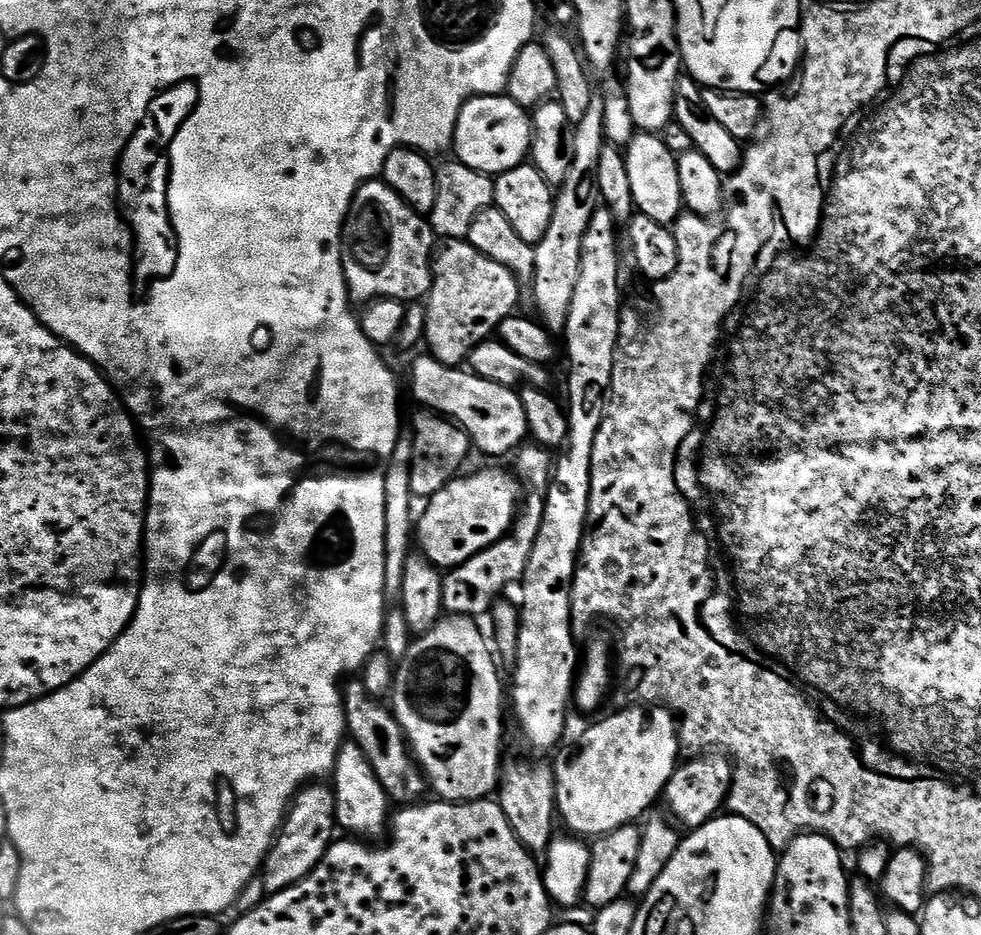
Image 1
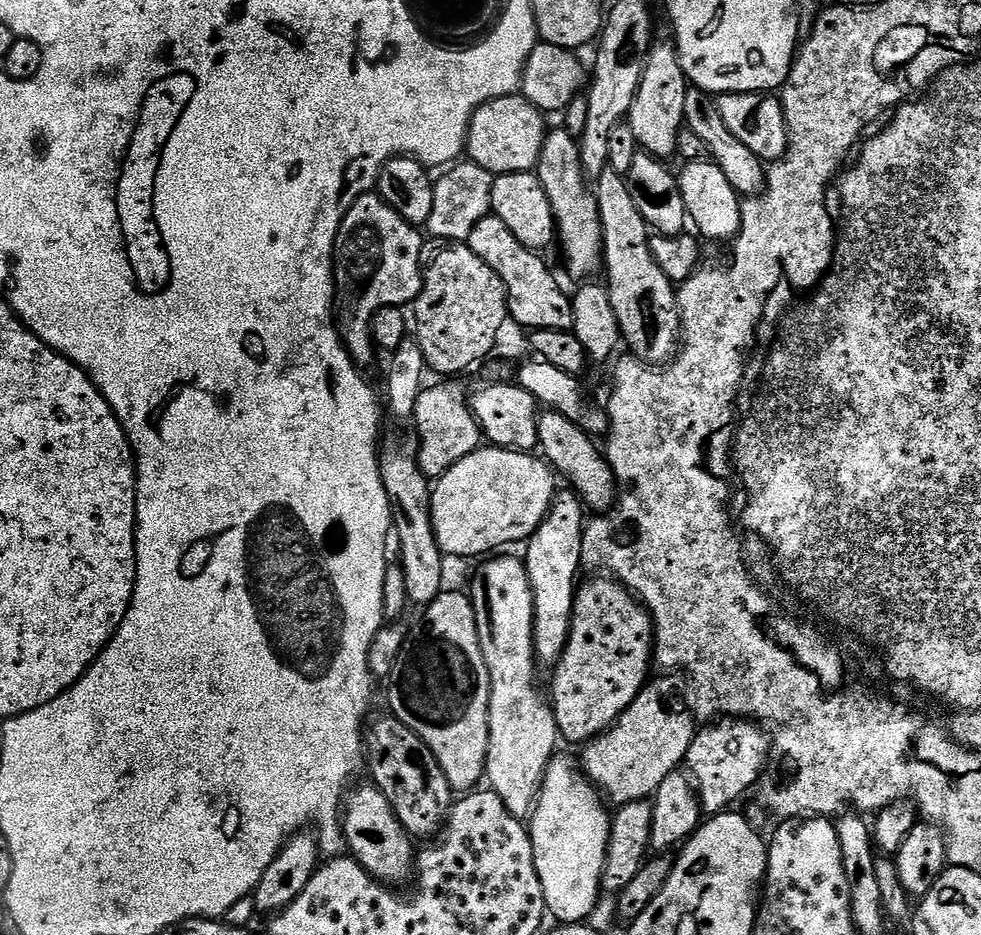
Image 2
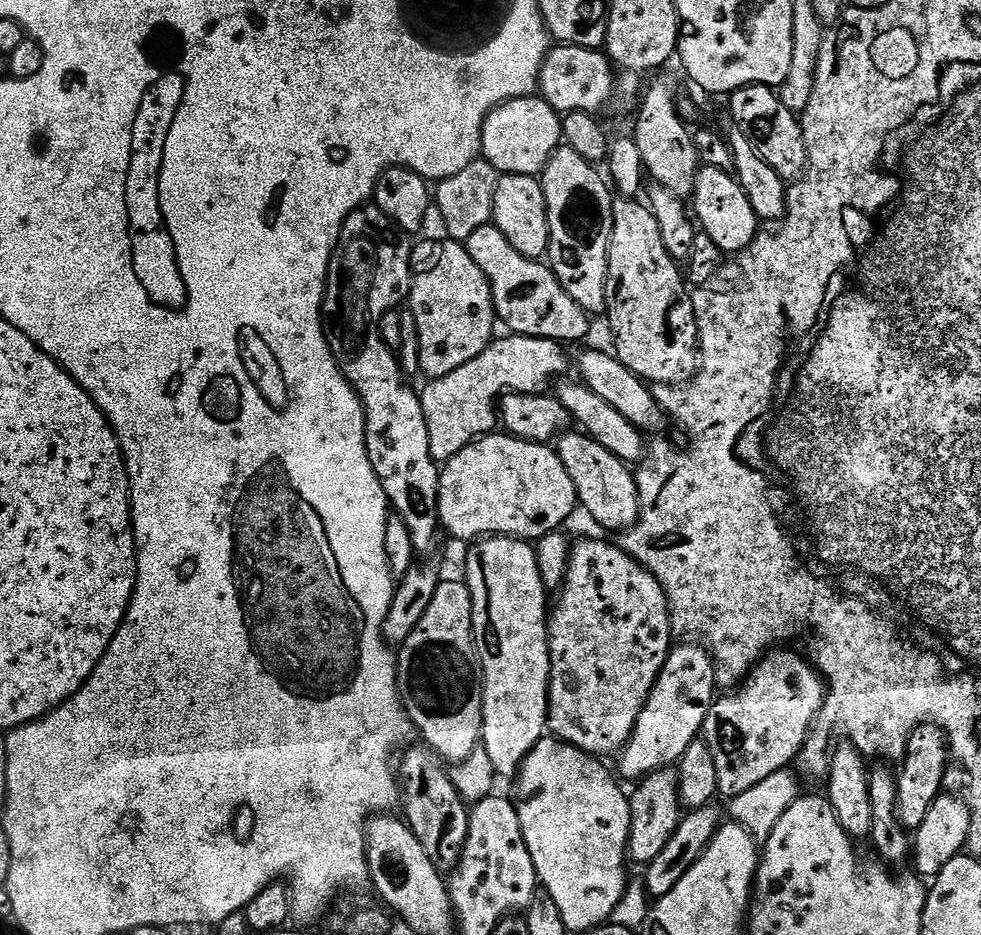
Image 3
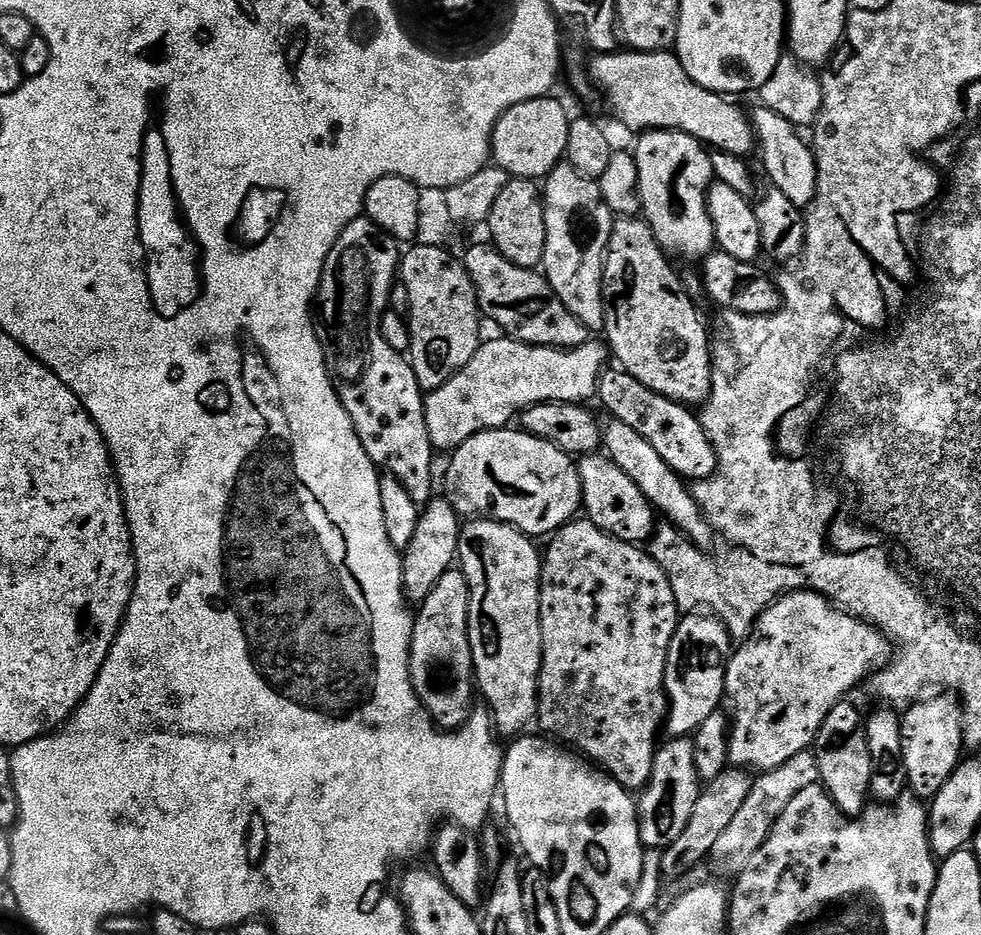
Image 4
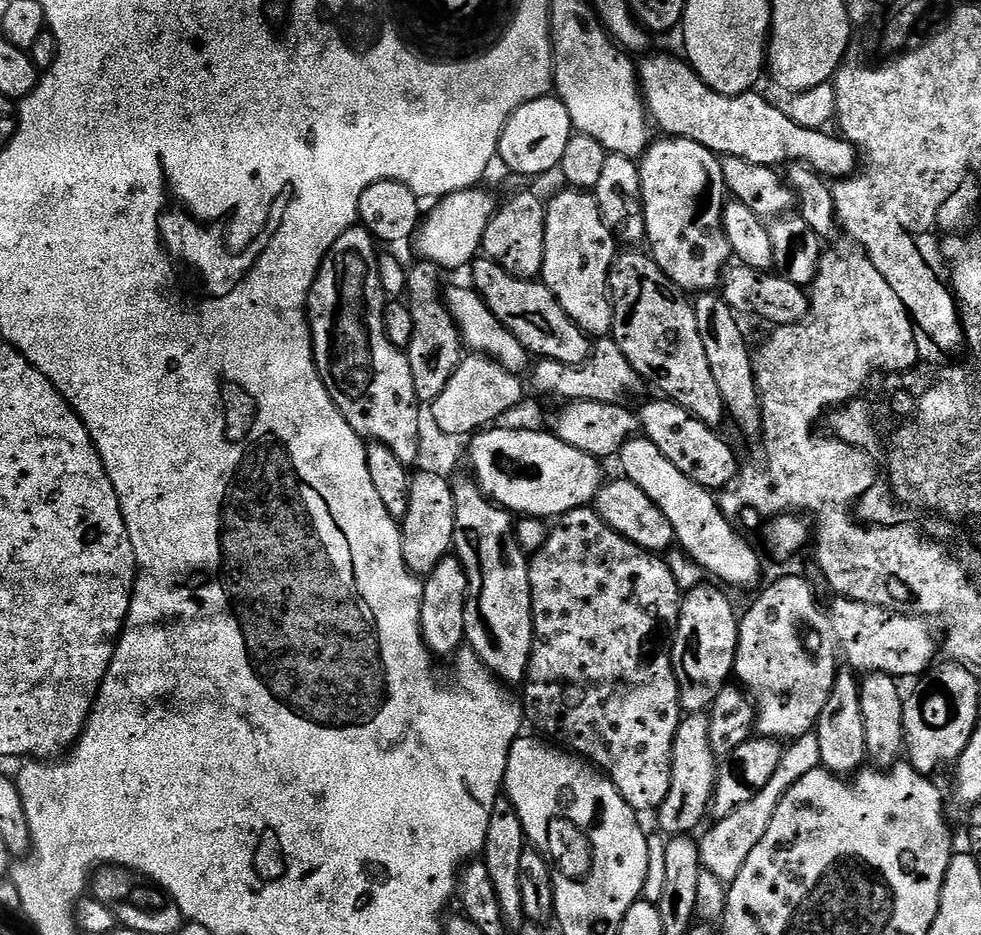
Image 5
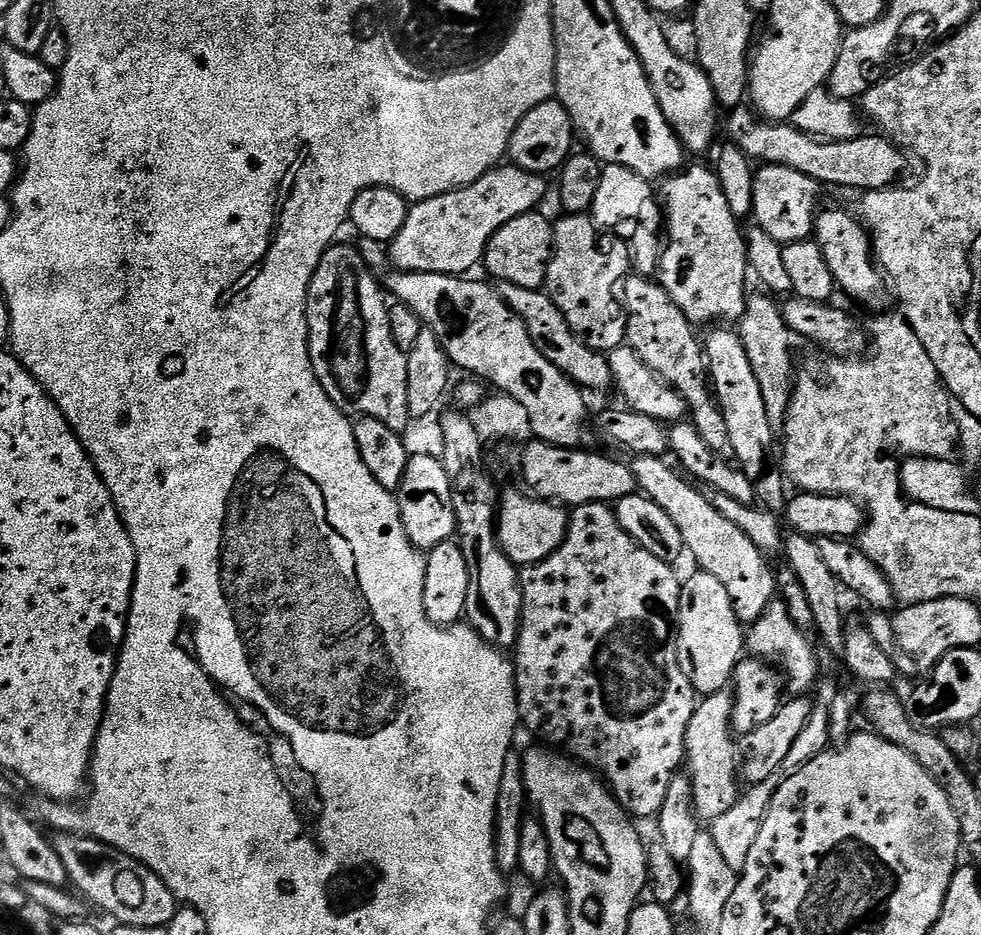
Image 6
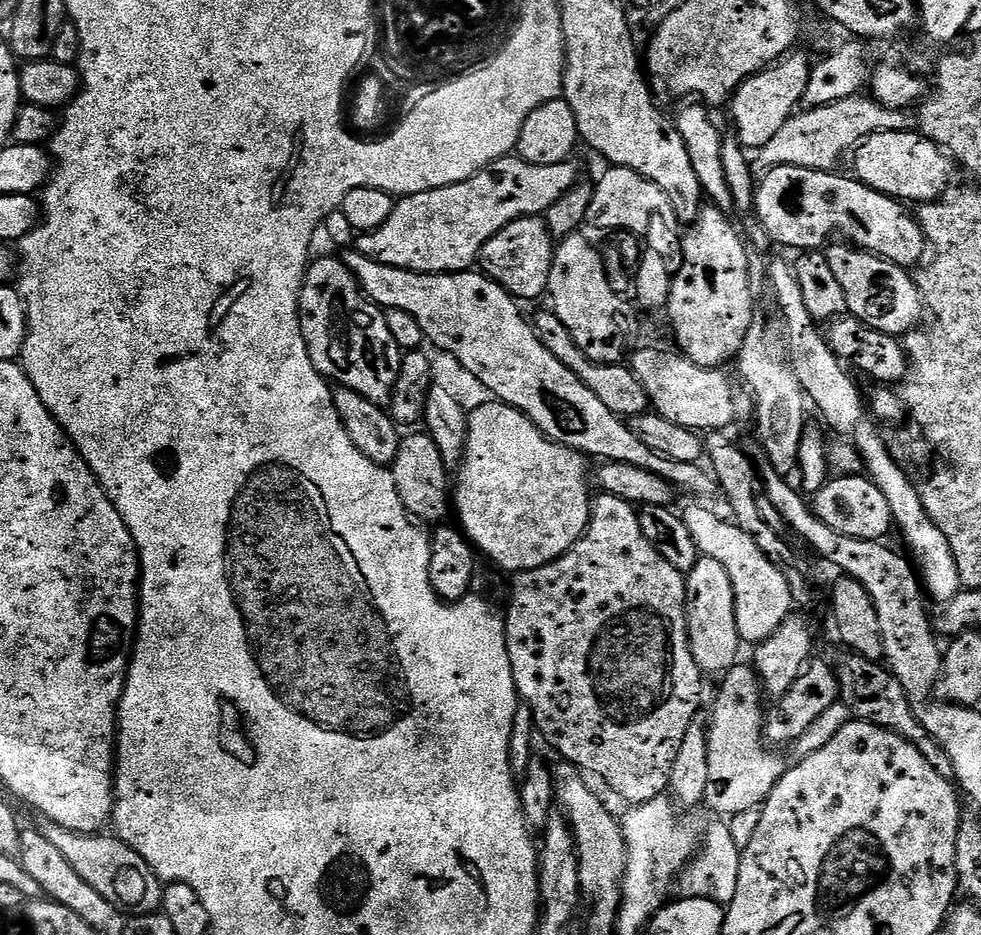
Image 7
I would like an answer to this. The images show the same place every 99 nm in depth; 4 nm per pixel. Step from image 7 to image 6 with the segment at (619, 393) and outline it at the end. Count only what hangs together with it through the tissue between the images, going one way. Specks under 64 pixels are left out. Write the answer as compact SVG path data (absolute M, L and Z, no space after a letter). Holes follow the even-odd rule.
M505 283L499 285L498 291L504 301L508 303L508 307L526 326L534 346L538 346L540 353L554 366L558 366L558 370L568 379L573 380L581 389L587 390L589 393L591 393L590 391L604 392L608 387L610 389L613 387L609 357L603 352L596 352L590 346L586 346L586 342L578 339L574 330L570 330L562 310L558 310L558 306L554 306L547 291L538 288L526 290L522 286Z

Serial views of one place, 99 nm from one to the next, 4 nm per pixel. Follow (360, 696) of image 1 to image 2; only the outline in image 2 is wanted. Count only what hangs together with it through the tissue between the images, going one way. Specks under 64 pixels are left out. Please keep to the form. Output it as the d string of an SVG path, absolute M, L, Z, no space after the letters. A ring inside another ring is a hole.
M385 714L385 716L378 717L377 720L372 718L367 721L364 750L366 772L372 775L369 776L371 783L380 788L382 794L386 794L386 802L390 802L394 814L402 822L402 826L408 831L409 836L413 838L435 837L447 821L448 813L454 803L454 790L450 786L442 766L438 766L438 758L434 758L430 746L426 746L426 742L422 742L422 738L418 738L414 734L414 730L410 730L410 726L403 724L397 716Z

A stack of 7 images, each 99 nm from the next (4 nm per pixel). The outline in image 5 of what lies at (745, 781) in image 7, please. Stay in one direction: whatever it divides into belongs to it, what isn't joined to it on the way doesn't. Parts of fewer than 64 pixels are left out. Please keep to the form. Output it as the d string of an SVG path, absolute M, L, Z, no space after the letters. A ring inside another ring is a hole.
M688 714L683 717L676 731L672 747L672 777L670 794L658 809L659 831L665 837L687 836L709 815L712 791L716 789L718 758L708 745L708 717L704 714Z

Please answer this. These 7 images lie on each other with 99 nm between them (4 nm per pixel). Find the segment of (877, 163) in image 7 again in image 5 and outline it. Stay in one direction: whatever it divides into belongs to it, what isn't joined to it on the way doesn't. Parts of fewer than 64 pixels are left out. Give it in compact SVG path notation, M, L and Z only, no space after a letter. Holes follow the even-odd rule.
M647 56L638 64L640 90L651 123L659 131L661 128L665 137L693 140L721 157L742 158L747 164L761 164L767 168L776 168L783 160L807 164L832 182L857 175L858 149L849 140L836 134L831 136L828 130L790 122L779 103L771 104L756 90L736 96L716 93L688 60L680 56L680 60L676 56Z

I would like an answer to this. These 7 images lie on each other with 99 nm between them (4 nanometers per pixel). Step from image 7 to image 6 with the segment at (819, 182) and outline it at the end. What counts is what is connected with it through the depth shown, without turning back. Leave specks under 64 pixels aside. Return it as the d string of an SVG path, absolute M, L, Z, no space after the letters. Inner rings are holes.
M764 164L757 167L753 178L753 206L751 213L754 219L756 218L754 220L755 227L766 230L766 234L770 234L770 238L774 238L781 246L809 239L813 235L818 209L821 207L821 205L819 206L820 192L822 192L822 186L817 180L802 174L798 170L788 168L784 164Z

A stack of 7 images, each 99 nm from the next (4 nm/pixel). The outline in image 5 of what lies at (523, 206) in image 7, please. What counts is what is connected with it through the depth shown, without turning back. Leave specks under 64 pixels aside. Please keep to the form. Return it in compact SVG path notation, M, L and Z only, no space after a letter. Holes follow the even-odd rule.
M483 187L467 188L461 192L455 192L443 197L431 211L423 217L418 229L418 241L420 240L420 252L425 261L436 265L441 270L447 268L467 269L472 261L477 259L478 253L484 247L484 235L486 226L490 226L490 218L496 212L498 200L495 200L488 192L483 192Z

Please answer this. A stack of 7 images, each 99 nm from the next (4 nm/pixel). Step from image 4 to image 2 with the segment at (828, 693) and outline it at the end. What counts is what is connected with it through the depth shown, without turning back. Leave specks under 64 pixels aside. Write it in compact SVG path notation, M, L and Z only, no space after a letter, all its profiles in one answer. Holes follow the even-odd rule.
M724 718L716 723L720 724L697 731L686 757L687 771L700 794L700 806L708 814L729 811L743 792L755 786L768 764L768 736L759 723L748 718Z

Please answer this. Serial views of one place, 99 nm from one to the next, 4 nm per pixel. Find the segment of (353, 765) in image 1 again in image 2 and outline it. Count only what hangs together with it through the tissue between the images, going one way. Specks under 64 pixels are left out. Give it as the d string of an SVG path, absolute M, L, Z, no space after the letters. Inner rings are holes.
M365 782L361 788L353 787L347 793L346 803L342 808L342 827L347 851L352 859L361 864L368 873L381 884L400 886L413 879L414 848L413 837L402 826L402 822L394 814L390 802L386 802L386 794L371 782Z

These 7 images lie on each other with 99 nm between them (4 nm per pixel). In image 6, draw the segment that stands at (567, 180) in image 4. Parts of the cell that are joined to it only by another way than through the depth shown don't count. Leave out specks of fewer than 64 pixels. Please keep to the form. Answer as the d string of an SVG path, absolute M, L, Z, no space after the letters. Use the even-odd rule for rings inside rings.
M564 214L554 224L552 234L552 261L546 274L549 298L562 310L570 330L586 346L596 352L612 353L626 344L628 313L618 299L618 285L629 275L630 268L620 256L611 256L600 245L596 233L597 221L588 214Z

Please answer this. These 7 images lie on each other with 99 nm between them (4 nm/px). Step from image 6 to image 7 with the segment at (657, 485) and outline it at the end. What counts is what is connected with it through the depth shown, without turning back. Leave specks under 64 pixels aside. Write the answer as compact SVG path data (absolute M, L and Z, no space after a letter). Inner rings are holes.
M704 508L683 509L682 515L696 543L697 553L726 566L728 579L732 581L730 594L736 600L736 625L741 641L759 642L770 638L780 629L784 619L794 612L792 591L782 576L782 570L778 570L778 566L774 566L774 562L770 562L770 558L758 550L754 538L737 528L735 523L727 519L719 520Z

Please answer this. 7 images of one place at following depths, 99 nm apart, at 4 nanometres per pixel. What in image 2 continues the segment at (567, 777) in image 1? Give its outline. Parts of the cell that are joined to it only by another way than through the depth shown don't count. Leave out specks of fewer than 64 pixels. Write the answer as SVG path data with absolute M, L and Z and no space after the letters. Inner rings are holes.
M680 674L660 675L664 676L658 677L657 680L656 677L649 679L638 694L638 698L634 698L634 702L616 719L616 723L607 732L601 732L595 740L587 741L583 749L585 750L584 760L582 756L583 771L609 801L613 800L613 805L648 800L655 794L658 786L662 786L662 778L666 778L666 774L677 771L685 763L692 737L698 731L698 724L692 721L693 709L689 701L688 704L684 701L685 677Z

